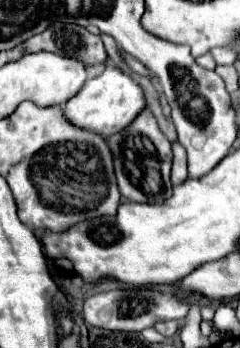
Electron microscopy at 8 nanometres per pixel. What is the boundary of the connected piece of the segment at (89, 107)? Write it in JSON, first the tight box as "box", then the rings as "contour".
{"box":[62,65,146,137],"contour":[[[106,65],[102,75],[88,79],[84,87],[68,103],[62,105],[62,113],[66,121],[70,121],[70,125],[78,129],[92,131],[102,137],[110,137],[122,131],[126,125],[130,125],[130,121],[134,121],[136,113],[142,107],[146,107],[146,99],[144,99],[142,89],[132,81],[132,77],[128,77],[116,67]]]}

